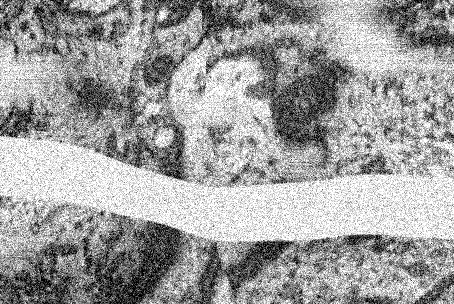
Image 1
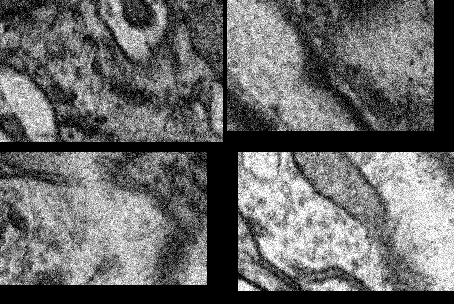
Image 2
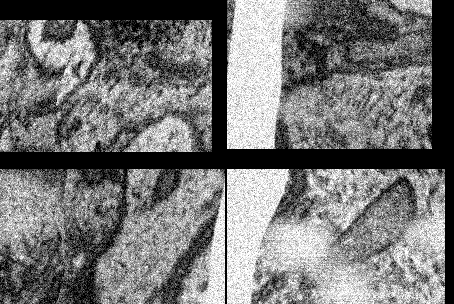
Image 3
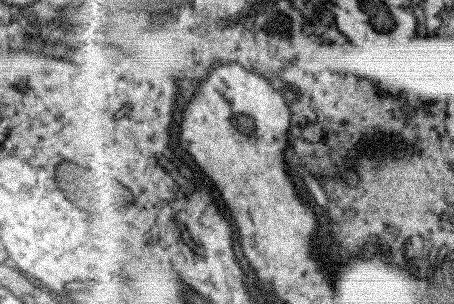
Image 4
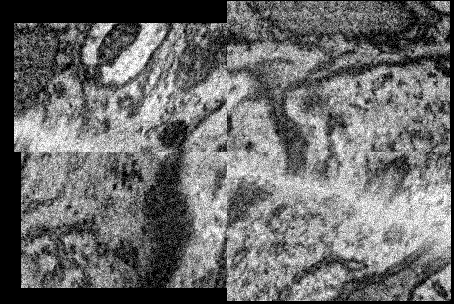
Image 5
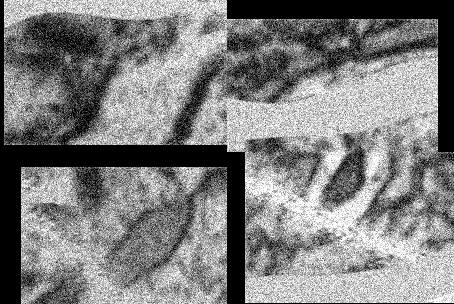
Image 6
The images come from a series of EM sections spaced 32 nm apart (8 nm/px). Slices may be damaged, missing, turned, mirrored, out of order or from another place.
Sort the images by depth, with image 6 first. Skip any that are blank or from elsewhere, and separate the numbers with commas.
6, 2, 3, 4, 5, 1

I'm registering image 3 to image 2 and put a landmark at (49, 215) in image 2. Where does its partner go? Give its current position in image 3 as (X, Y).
(385, 96)

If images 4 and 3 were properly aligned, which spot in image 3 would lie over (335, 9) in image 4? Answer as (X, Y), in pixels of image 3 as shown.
(92, 62)

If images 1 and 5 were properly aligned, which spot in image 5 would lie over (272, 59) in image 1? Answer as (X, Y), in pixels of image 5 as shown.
(277, 72)

